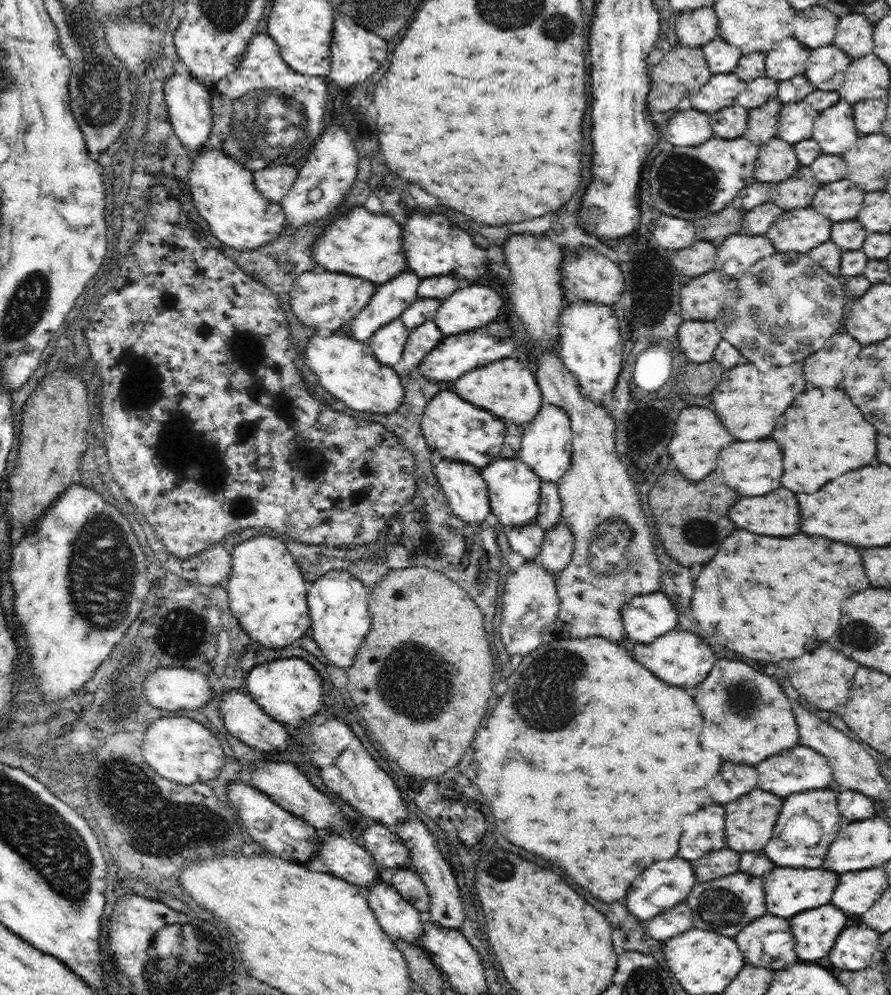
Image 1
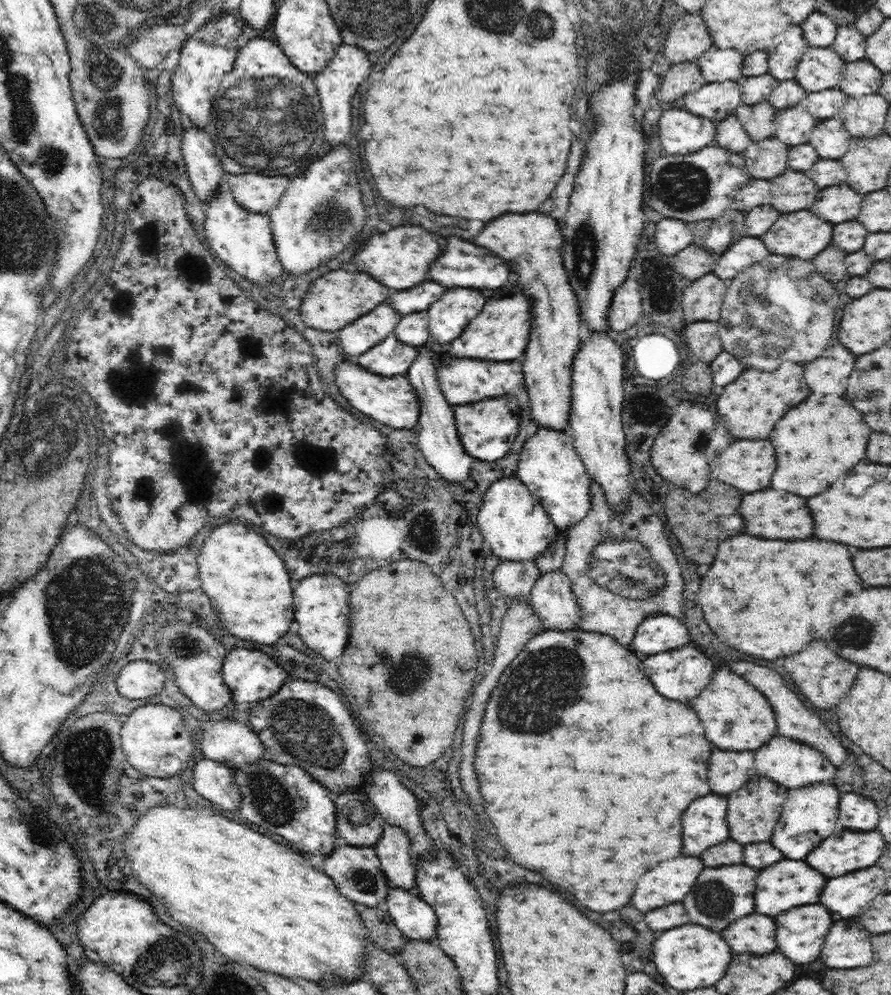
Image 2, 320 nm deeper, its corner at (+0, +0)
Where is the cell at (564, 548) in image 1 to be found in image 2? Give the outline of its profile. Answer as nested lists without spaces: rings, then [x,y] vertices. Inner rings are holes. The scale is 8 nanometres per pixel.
[[[554,570],[541,574],[532,588],[530,603],[540,617],[542,625],[548,630],[574,630],[580,625],[580,605],[572,593],[572,581],[563,570]]]

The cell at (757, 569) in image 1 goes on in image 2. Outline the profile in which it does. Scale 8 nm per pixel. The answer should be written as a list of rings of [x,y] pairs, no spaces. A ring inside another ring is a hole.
[[[748,534],[732,536],[718,548],[716,560],[708,574],[702,578],[698,592],[704,618],[716,636],[728,646],[734,646],[750,656],[774,660],[778,656],[790,656],[806,648],[812,640],[822,638],[832,624],[830,610],[836,600],[862,590],[862,580],[852,566],[848,546],[826,542],[818,538],[808,540],[766,540]]]

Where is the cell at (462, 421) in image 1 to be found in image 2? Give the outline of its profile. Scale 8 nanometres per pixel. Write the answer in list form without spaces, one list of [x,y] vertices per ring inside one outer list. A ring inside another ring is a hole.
[[[510,393],[508,396],[488,398],[468,406],[456,406],[454,414],[460,441],[464,445],[464,450],[473,458],[488,462],[498,460],[506,456],[511,446],[518,441],[521,412],[517,394]]]

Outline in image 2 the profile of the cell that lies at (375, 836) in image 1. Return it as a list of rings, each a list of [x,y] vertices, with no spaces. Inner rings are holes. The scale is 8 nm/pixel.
[[[363,790],[348,791],[338,795],[336,805],[336,835],[342,836],[348,845],[352,846],[375,846],[383,831],[384,819],[377,811],[376,805]]]

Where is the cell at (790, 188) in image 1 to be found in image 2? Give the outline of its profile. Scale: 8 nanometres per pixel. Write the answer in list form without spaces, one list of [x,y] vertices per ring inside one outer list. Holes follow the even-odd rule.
[[[790,167],[770,181],[771,198],[768,202],[779,214],[810,208],[820,191],[804,172]]]

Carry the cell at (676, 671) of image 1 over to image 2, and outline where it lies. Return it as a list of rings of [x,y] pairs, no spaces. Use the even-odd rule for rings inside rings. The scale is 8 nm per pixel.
[[[682,646],[648,656],[644,660],[644,670],[662,696],[688,704],[694,702],[694,698],[706,688],[706,684],[710,684],[710,678],[714,674],[714,662],[694,646]]]

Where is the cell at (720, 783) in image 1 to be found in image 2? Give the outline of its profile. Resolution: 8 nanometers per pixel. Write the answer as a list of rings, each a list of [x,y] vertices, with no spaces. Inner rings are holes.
[[[716,748],[708,760],[708,782],[712,786],[712,792],[716,792],[716,794],[730,794],[730,792],[742,788],[754,774],[756,774],[754,752],[728,752],[728,750]]]

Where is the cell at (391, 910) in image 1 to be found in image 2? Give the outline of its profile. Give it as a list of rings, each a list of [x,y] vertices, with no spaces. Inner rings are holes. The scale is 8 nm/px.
[[[338,846],[334,847],[324,859],[324,872],[336,883],[342,896],[356,904],[358,912],[365,908],[374,908],[386,900],[390,887],[374,846]]]

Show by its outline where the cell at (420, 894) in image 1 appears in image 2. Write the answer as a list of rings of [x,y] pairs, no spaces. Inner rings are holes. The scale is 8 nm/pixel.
[[[384,820],[383,831],[375,849],[385,877],[392,887],[413,891],[416,884],[416,867],[410,854],[410,839],[400,826]]]

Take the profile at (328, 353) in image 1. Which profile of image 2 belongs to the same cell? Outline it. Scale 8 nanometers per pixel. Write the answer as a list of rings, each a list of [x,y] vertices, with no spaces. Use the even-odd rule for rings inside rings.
[[[341,357],[334,368],[334,376],[342,396],[348,398],[348,402],[360,412],[372,416],[374,420],[380,420],[382,424],[390,424],[392,428],[417,429],[420,403],[416,389],[412,387],[407,375],[381,376],[362,368],[358,362]]]

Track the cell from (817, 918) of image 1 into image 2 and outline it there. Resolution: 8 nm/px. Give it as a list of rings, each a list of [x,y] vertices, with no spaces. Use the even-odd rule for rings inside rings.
[[[824,904],[790,908],[776,916],[778,948],[792,962],[812,962],[820,956],[830,926],[832,916]]]

